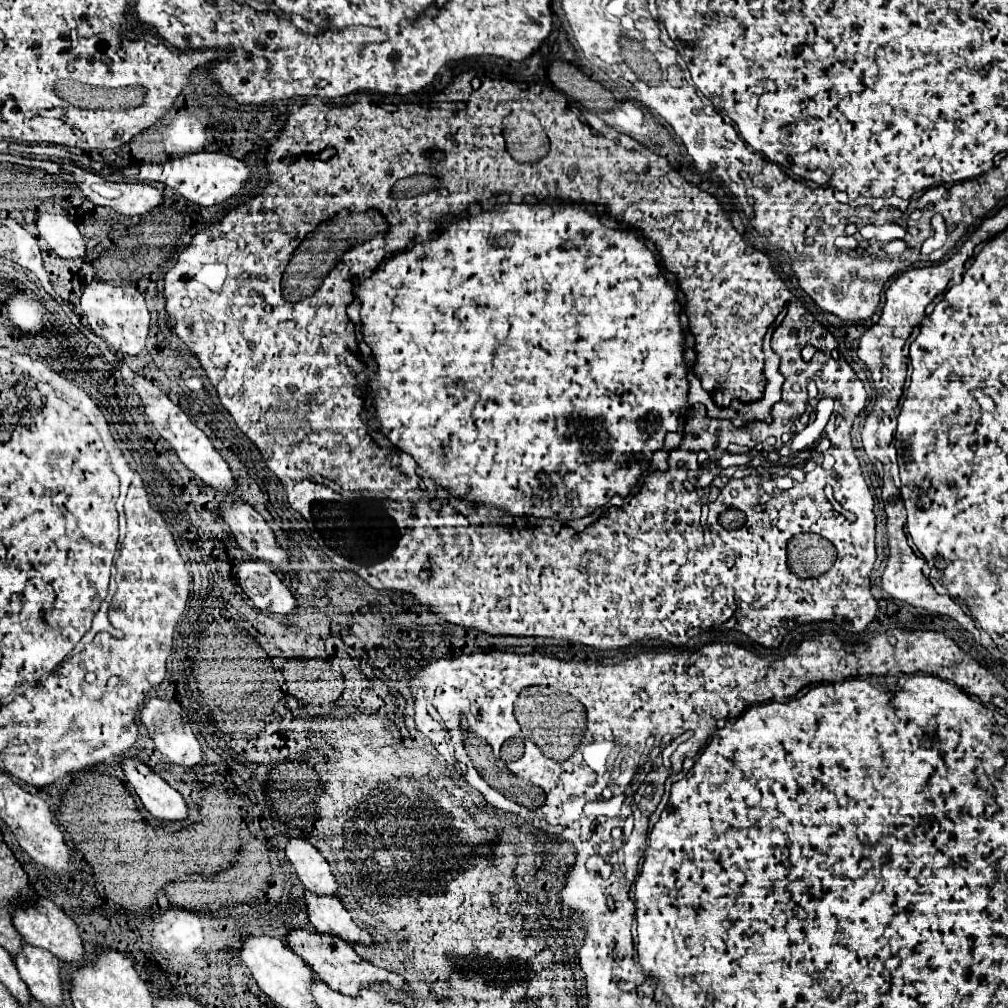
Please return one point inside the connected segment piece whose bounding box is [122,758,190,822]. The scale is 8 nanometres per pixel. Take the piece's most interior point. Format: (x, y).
(159, 798)

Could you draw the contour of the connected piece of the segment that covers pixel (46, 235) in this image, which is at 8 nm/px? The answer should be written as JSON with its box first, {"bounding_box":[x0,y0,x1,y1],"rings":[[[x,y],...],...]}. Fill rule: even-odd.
{"bounding_box":[38,214,86,258],"rings":[[[40,214],[38,236],[46,240],[46,244],[62,258],[84,258],[86,242],[78,230],[78,226],[62,216],[62,214]]]}

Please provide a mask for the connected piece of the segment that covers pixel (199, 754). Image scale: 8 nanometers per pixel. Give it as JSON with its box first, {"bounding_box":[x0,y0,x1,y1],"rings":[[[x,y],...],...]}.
{"bounding_box":[140,698,204,768],"rings":[[[150,698],[146,702],[146,706],[142,708],[140,718],[148,728],[148,734],[154,740],[156,750],[160,750],[162,756],[166,756],[170,762],[190,768],[190,766],[196,766],[198,762],[204,760],[204,752],[200,748],[198,738],[192,732],[192,724],[190,724],[190,720],[180,716],[180,706],[176,702],[168,702],[162,698]]]}

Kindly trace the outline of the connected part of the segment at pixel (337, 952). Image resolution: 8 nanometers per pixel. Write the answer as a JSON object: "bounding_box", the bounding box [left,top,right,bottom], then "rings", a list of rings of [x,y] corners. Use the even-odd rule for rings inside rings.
{"bounding_box":[288,930,406,998],"rings":[[[292,930],[288,934],[288,946],[304,962],[308,962],[312,966],[312,970],[318,974],[318,978],[322,982],[326,982],[332,990],[338,990],[340,994],[346,994],[346,996],[354,998],[358,994],[358,990],[368,988],[372,984],[390,984],[396,990],[404,990],[406,988],[406,982],[404,982],[402,976],[398,976],[394,972],[388,972],[388,970],[382,970],[382,968],[376,968],[368,960],[362,960],[354,952],[354,946],[348,944],[346,940],[332,938],[328,934],[312,934],[312,932],[306,932],[306,930]]]}

